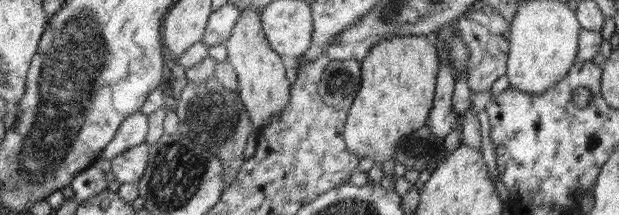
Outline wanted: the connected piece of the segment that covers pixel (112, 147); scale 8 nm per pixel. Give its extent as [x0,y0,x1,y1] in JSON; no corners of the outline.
[101,112,148,162]

